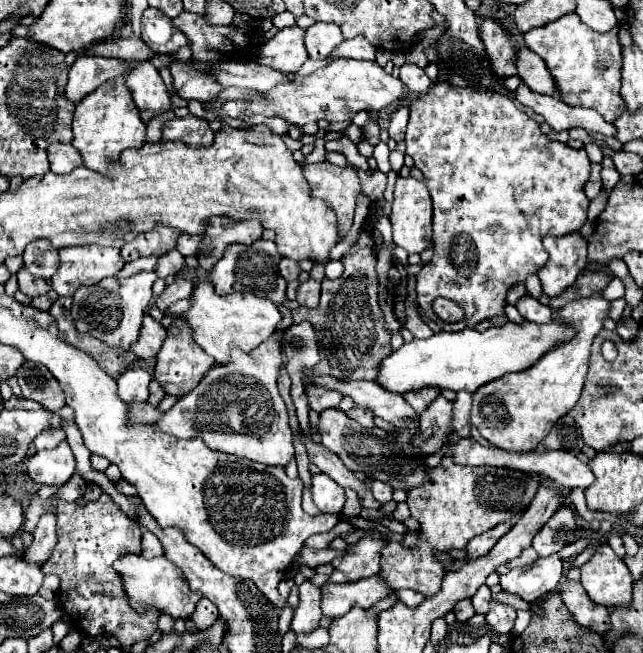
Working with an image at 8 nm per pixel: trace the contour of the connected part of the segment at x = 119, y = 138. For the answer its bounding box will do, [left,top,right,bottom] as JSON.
[71,77,145,177]

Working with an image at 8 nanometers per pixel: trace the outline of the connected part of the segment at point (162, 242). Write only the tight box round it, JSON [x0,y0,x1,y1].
[121,227,181,263]

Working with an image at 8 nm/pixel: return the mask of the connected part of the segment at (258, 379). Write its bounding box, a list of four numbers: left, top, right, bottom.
[153,333,295,467]

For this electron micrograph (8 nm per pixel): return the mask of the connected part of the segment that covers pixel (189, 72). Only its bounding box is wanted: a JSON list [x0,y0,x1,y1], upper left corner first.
[169,61,221,103]

